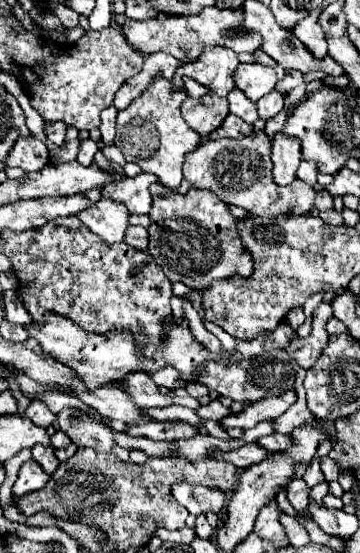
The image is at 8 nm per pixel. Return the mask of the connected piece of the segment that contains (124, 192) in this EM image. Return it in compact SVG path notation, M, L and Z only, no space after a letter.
M139 173L133 179L123 179L121 183L109 183L107 189L101 189L101 193L107 199L125 203L129 209L129 215L147 215L151 207L149 185L155 181L157 181L155 175Z

